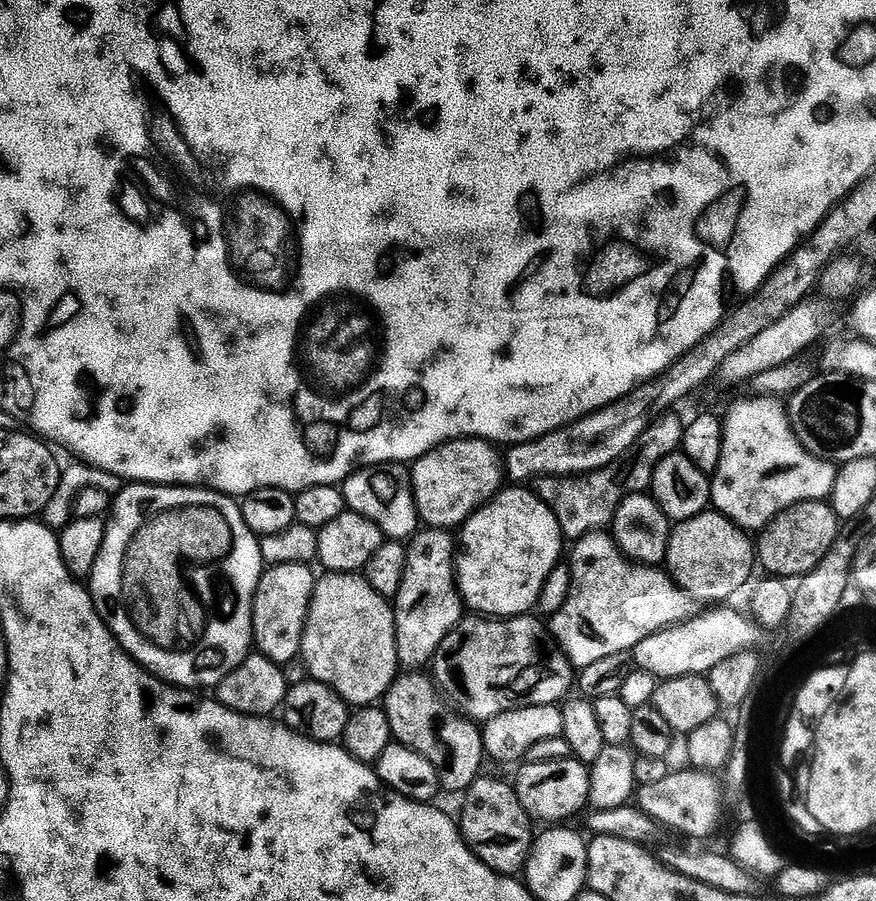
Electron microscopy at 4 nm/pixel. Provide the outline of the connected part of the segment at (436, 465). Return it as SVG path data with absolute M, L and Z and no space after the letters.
M451 440L411 465L412 493L421 521L428 528L456 530L501 491L502 462L487 440Z

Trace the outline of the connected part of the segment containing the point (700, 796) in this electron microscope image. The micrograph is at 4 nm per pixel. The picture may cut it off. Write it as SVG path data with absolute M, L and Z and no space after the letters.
M685 770L681 772L669 771L668 775L660 777L654 782L654 786L639 785L638 788L638 807L641 812L656 821L657 825L673 828L676 832L681 832L684 836L708 836L716 828L716 822L720 818L720 794L722 788L718 783L717 777L704 772L695 770Z

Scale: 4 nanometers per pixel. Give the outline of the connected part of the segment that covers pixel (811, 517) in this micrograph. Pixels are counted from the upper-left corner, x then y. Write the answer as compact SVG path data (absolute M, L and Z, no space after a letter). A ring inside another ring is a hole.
M808 500L805 504L788 508L759 533L756 544L759 567L764 567L768 571L765 573L772 578L804 577L826 558L827 552L840 538L841 525L831 503L823 500Z

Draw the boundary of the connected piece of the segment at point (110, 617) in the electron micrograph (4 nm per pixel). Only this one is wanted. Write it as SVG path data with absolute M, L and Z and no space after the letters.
M132 482L114 497L114 511L111 516L112 520L107 521L108 529L106 538L102 542L102 550L98 554L98 562L90 577L90 591L92 600L96 604L97 614L104 620L104 625L112 631L113 638L124 647L124 651L136 663L148 669L152 675L160 677L161 680L177 688L215 689L253 651L252 603L256 597L258 582L266 571L266 565L260 553L260 541L256 533L250 530L250 526L246 526L241 505L233 497L223 496L221 492L199 486Z

